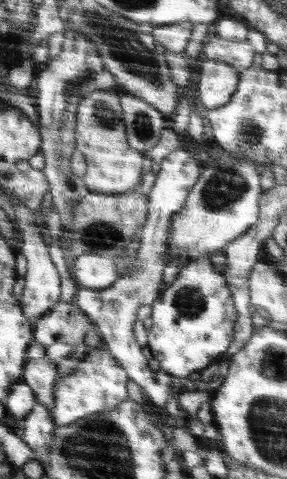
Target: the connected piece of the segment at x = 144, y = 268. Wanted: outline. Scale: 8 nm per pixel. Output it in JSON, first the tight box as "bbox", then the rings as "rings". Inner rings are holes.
{"bbox":[74,149,201,413],"rings":[[[185,149],[172,151],[161,160],[161,169],[156,175],[153,189],[148,194],[148,219],[141,231],[141,236],[137,242],[137,258],[135,258],[135,268],[133,272],[120,274],[113,286],[106,287],[104,290],[94,290],[79,287],[74,297],[76,306],[86,314],[95,325],[102,339],[102,343],[113,358],[129,373],[129,378],[137,383],[146,395],[149,406],[155,407],[162,413],[165,411],[165,399],[167,395],[171,397],[173,391],[173,377],[165,377],[165,381],[157,381],[155,371],[147,367],[147,359],[141,353],[141,346],[137,343],[134,334],[134,325],[137,321],[137,311],[141,305],[151,305],[159,299],[159,284],[165,269],[165,261],[169,255],[169,242],[171,219],[183,205],[190,189],[195,185],[197,178],[201,175],[201,163],[197,163],[191,154],[186,153]]]}

